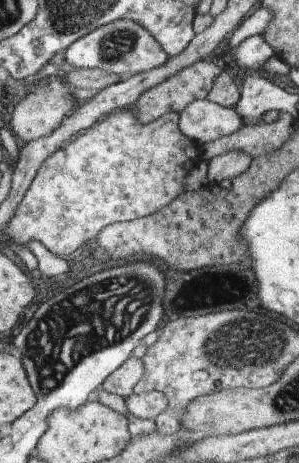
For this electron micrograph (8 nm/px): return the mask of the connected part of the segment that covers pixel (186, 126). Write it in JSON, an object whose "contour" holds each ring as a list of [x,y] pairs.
{"contour":[[[196,99],[179,112],[178,130],[198,145],[235,133],[242,126],[233,108],[223,107],[208,99]]]}

